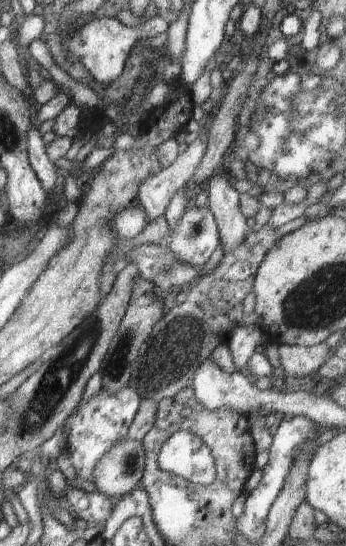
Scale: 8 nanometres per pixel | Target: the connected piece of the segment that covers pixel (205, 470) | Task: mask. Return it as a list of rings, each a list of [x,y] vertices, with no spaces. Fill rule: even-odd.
[[[180,431],[171,435],[170,439],[162,444],[157,460],[161,470],[184,478],[188,484],[211,486],[217,476],[215,461],[210,448],[200,437],[187,431]]]

